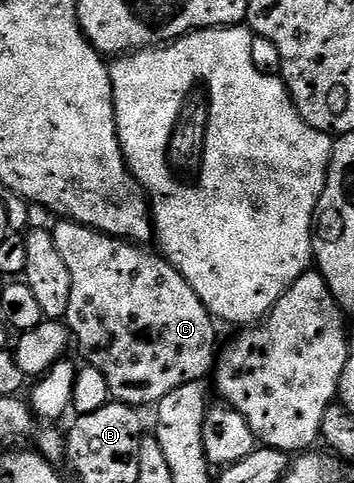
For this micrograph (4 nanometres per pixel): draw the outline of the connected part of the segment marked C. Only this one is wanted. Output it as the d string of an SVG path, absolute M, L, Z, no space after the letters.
M61 220L58 223L51 233L67 264L67 272L71 272L71 304L67 304L63 321L75 346L81 349L84 361L107 376L110 395L129 406L152 407L181 385L208 379L219 357L218 323L172 262L156 249L149 250L153 248L148 245L116 238L82 222Z

